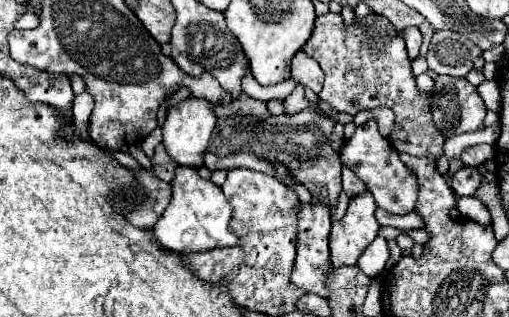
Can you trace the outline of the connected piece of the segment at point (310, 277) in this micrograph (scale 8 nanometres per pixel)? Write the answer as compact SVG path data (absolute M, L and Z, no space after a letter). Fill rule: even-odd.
M301 204L299 206L299 232L297 232L297 258L295 268L291 274L291 282L295 282L299 288L307 292L315 292L323 298L327 298L329 290L325 288L325 278L331 274L333 266L329 262L329 230L331 230L331 212L327 206L321 204Z

